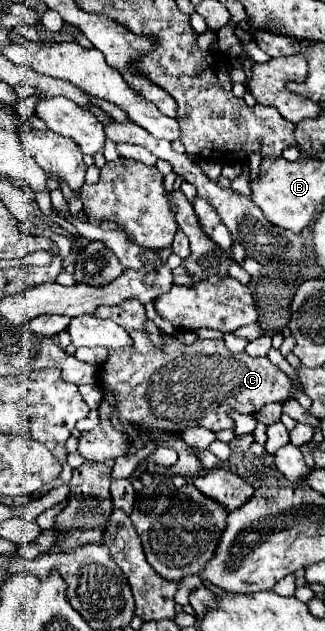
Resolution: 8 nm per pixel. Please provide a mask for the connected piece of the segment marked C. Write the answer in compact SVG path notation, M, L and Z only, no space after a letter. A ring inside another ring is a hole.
M135 299L115 307L99 307L95 315L113 319L135 341L133 349L109 351L99 379L117 393L119 417L141 429L181 433L189 427L205 427L221 431L233 427L229 409L257 413L267 403L291 399L291 379L267 357L249 357L245 351L231 353L223 341L199 339L193 345L183 345L171 335L165 337L165 349L153 347L143 325L145 307Z

